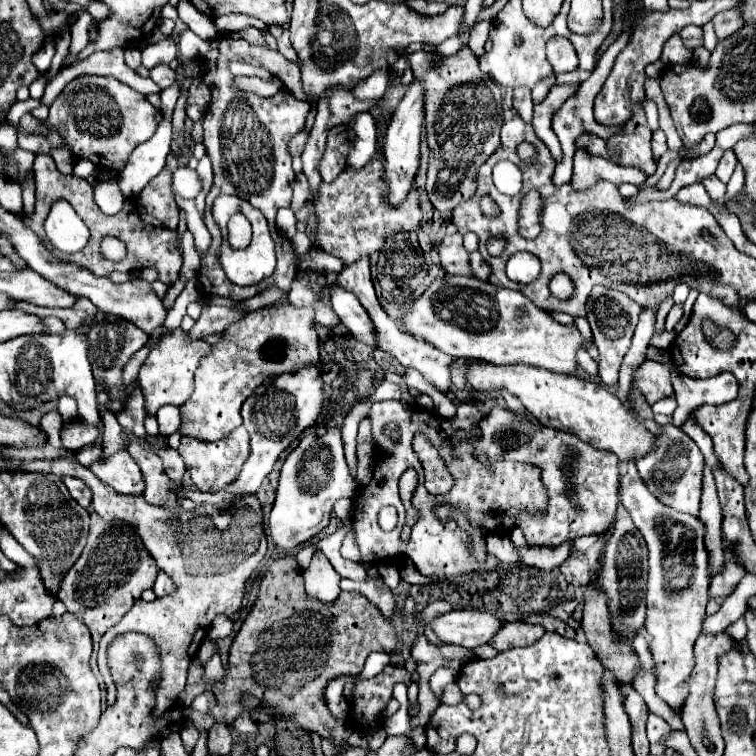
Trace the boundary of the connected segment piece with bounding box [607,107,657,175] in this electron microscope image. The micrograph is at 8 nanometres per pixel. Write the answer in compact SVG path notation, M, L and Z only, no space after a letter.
M641 107L633 109L633 117L627 121L625 133L611 137L607 143L609 147L619 147L621 153L613 159L617 165L623 167L639 167L647 175L657 171L657 161L651 153L651 131L645 121L645 113Z

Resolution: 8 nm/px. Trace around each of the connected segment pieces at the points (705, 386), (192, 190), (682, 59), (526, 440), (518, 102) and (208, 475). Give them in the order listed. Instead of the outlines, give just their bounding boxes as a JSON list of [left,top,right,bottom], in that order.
[[671,371,739,429],[171,167,201,199],[661,35,693,65],[469,407,619,545],[513,89,533,123],[179,425,249,493]]

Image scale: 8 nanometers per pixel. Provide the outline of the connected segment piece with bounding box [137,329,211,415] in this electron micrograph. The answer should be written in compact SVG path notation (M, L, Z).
M175 329L171 335L167 335L159 343L159 347L155 347L149 353L147 361L143 363L143 367L139 371L137 381L145 395L145 409L151 415L155 415L159 411L159 407L163 407L163 405L181 407L193 393L193 373L195 373L201 357L205 357L205 353L209 353L211 345L207 341L189 343L185 337L187 337L185 331Z

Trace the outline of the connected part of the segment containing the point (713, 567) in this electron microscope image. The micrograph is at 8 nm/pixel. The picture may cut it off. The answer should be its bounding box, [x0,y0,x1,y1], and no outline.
[699,465,723,575]

